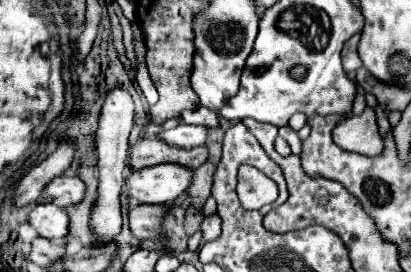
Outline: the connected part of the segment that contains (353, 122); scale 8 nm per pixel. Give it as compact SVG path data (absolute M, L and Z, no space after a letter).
M365 108L360 116L348 116L332 130L332 140L344 148L364 156L380 156L384 152L384 140L378 134L375 111Z

